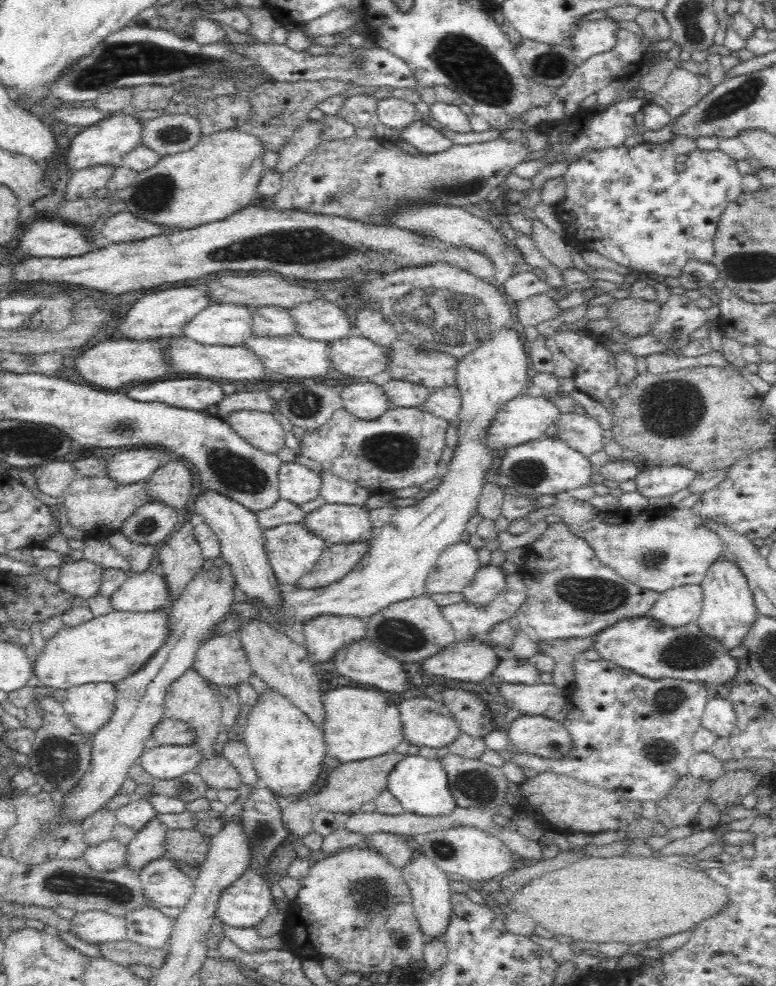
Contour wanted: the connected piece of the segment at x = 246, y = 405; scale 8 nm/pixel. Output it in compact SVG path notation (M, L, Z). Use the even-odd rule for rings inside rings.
M238 390L233 394L224 395L224 398L217 402L216 406L219 410L217 412L218 417L238 410L258 410L273 414L276 406L278 409L278 401L268 396L264 390L262 392L246 392L243 390L240 392Z

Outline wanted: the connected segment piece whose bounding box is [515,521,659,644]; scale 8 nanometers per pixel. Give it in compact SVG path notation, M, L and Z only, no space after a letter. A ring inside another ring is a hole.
M562 521L548 524L538 540L525 548L524 563L518 573L528 587L528 596L516 609L515 616L519 628L536 644L554 639L594 637L619 620L647 616L649 608L659 599L656 591L643 589L601 563L592 547L582 537L574 535Z

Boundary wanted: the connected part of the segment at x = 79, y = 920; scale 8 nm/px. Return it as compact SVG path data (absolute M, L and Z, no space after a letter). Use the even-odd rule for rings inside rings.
M89 910L76 912L70 919L72 932L90 944L111 943L127 938L124 917L107 912Z

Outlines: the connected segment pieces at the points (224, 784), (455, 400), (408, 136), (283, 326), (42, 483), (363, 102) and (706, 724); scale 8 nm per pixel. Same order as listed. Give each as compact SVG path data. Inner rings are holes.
M221 755L202 760L194 772L200 774L208 788L218 788L218 790L224 788L238 789L242 783L238 770Z
M456 384L431 390L423 405L424 411L455 424L461 409L461 392Z
M422 120L412 121L398 133L420 153L434 154L448 150L453 145L452 141L442 135L439 129Z
M280 306L252 307L252 322L250 322L255 336L277 338L296 334L296 323L288 309Z
M50 462L33 467L35 482L40 492L50 497L60 497L70 487L71 482L78 477L78 472L72 462Z
M366 94L346 97L337 115L358 128L381 129L376 110L378 101Z
M709 698L704 710L701 727L718 737L728 737L736 726L736 712L726 698Z

